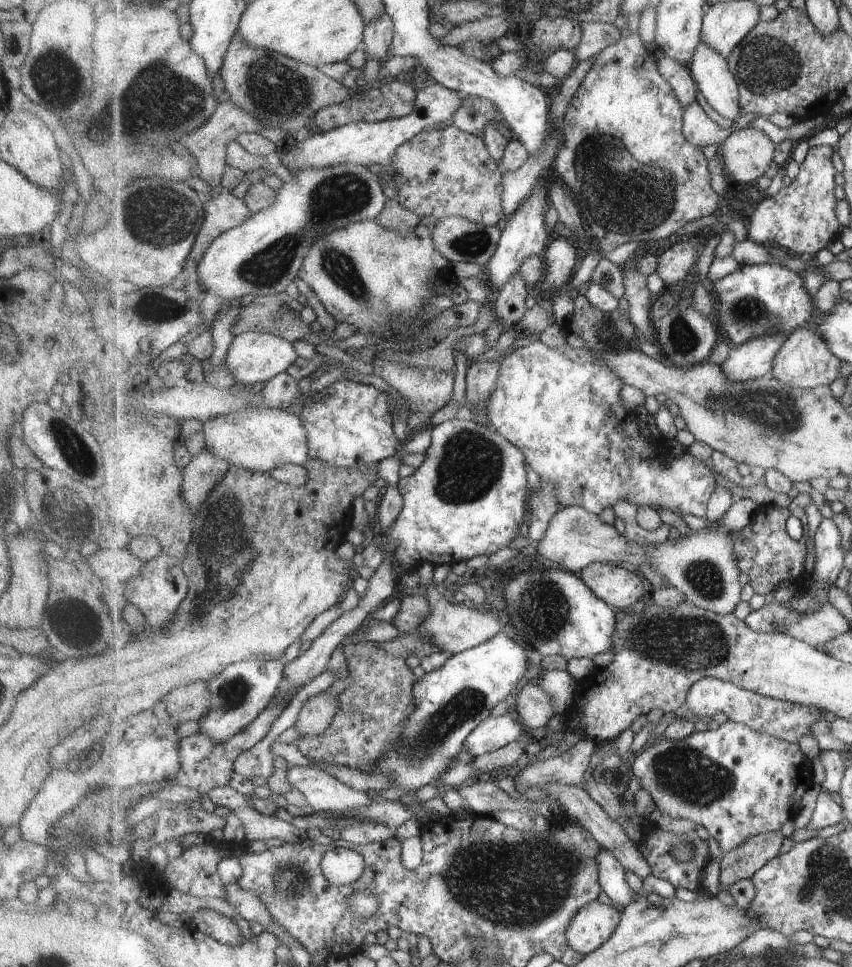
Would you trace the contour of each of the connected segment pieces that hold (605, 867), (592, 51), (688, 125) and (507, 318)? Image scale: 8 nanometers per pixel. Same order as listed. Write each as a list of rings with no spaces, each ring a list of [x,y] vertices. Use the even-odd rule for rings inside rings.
[[[609,848],[601,850],[601,854],[597,856],[597,866],[599,866],[601,887],[615,905],[625,907],[635,901],[633,890],[627,880],[626,868]]]
[[[583,22],[580,24],[581,36],[579,48],[574,50],[577,60],[593,58],[595,54],[603,52],[607,46],[613,46],[621,40],[621,30],[611,23]]]
[[[699,102],[684,108],[684,135],[697,148],[713,144],[721,146],[733,131],[731,128],[721,128],[715,120],[711,120]]]
[[[519,271],[505,284],[505,288],[499,291],[499,296],[490,307],[495,310],[498,321],[502,321],[506,327],[519,327],[528,311],[527,304],[525,304],[527,296],[529,296],[527,282],[523,280],[521,271]]]

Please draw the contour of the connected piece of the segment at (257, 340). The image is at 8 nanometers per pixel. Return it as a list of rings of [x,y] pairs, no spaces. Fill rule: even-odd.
[[[246,332],[236,336],[226,356],[226,369],[231,372],[237,384],[252,386],[261,382],[268,383],[275,376],[289,370],[291,364],[297,360],[295,344],[275,336],[275,334]]]

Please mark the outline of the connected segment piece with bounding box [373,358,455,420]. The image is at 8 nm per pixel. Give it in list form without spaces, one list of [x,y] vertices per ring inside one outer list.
[[[374,358],[373,365],[373,373],[386,381],[391,389],[397,390],[409,403],[421,408],[424,411],[423,418],[425,420],[429,415],[434,415],[447,405],[452,398],[455,374],[451,374],[451,372],[445,372],[445,370],[433,366],[419,368],[419,366],[406,366],[402,363],[382,361],[377,358]]]

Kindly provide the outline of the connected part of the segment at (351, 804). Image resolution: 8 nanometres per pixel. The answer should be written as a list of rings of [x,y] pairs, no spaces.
[[[296,765],[287,770],[287,778],[291,787],[300,790],[316,811],[363,812],[373,804],[367,791],[345,786],[335,776],[319,768]]]

